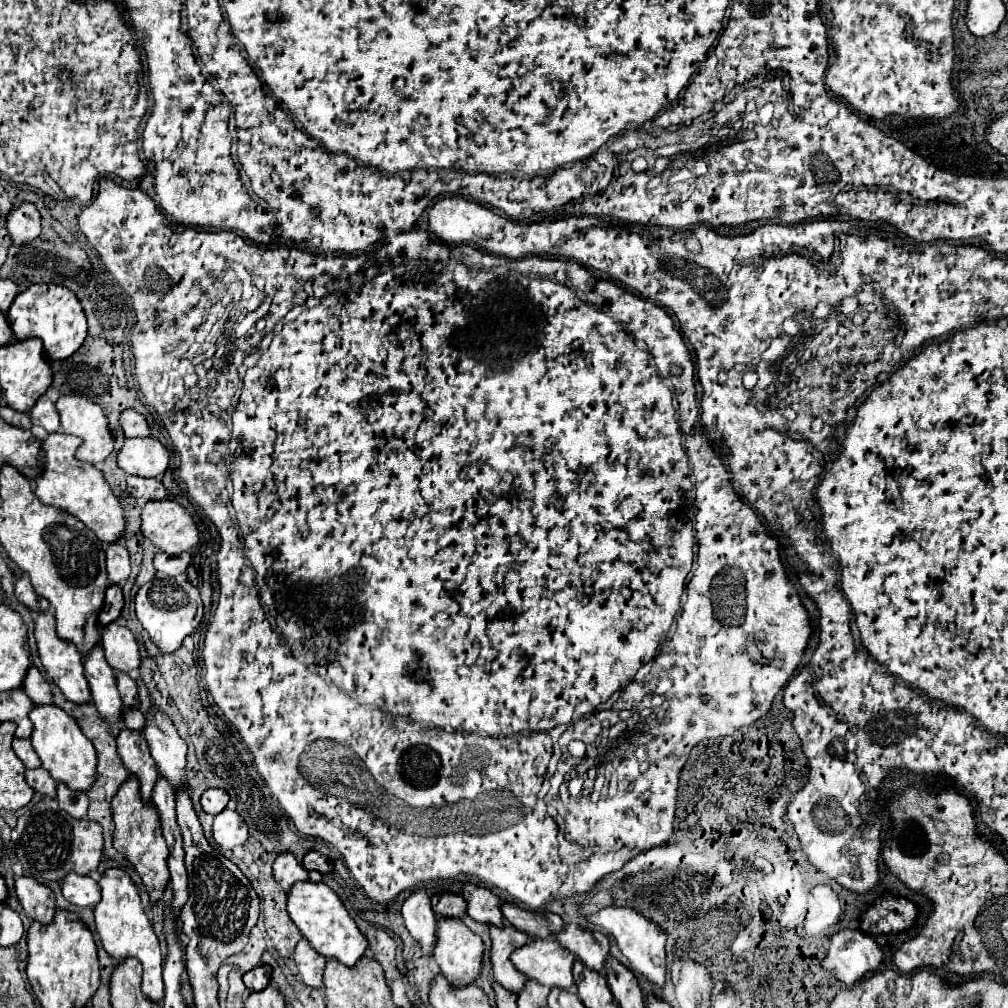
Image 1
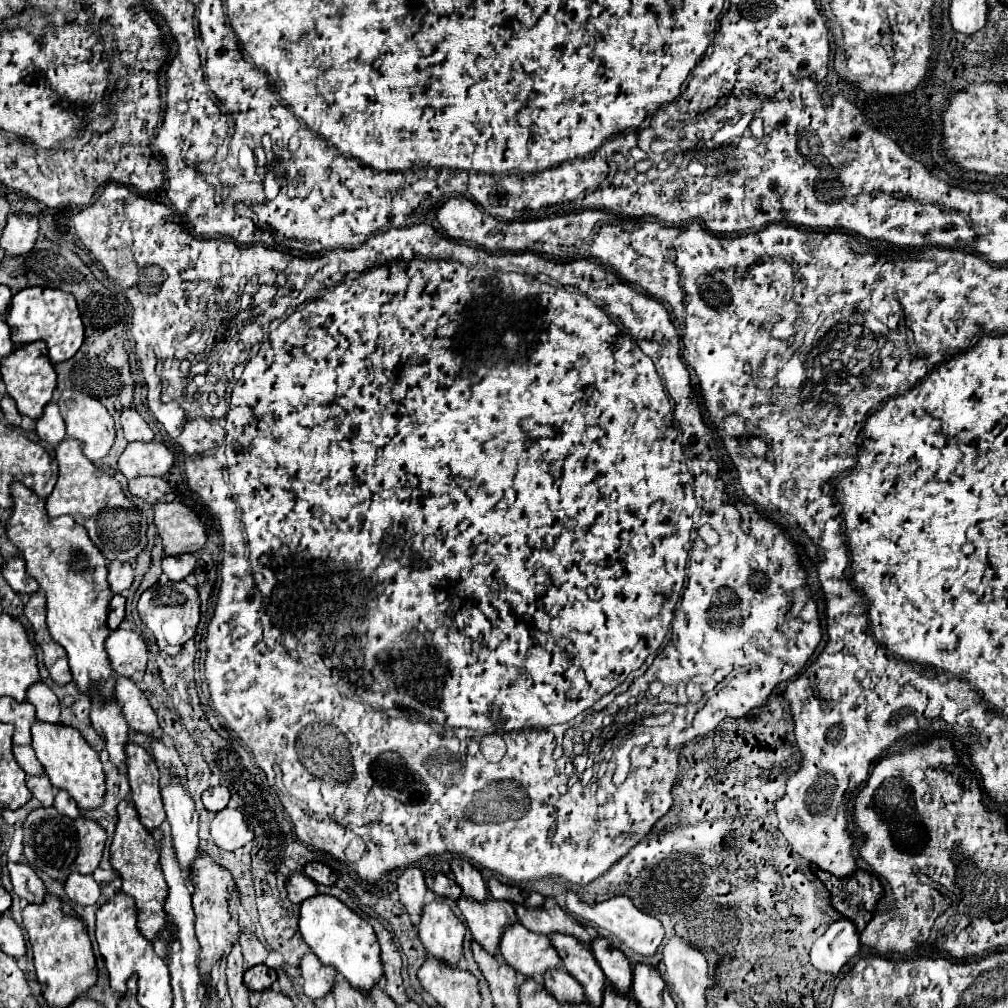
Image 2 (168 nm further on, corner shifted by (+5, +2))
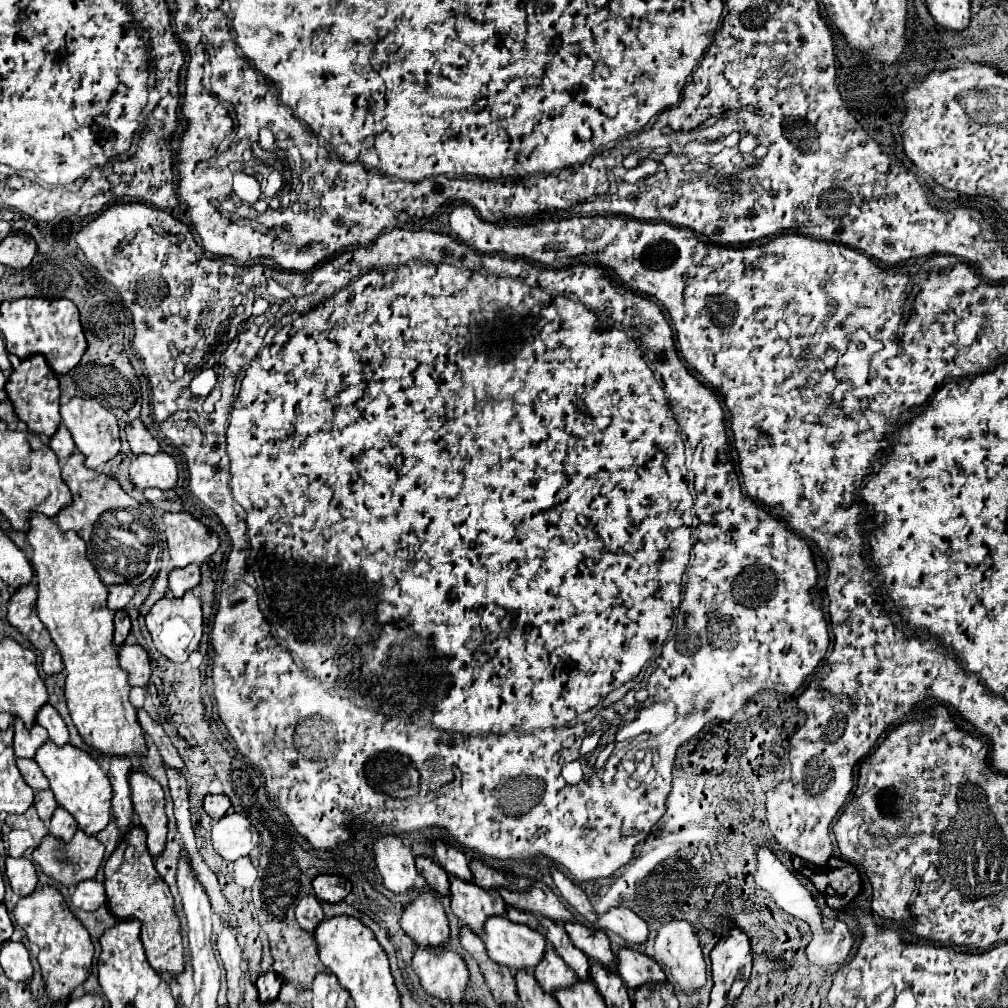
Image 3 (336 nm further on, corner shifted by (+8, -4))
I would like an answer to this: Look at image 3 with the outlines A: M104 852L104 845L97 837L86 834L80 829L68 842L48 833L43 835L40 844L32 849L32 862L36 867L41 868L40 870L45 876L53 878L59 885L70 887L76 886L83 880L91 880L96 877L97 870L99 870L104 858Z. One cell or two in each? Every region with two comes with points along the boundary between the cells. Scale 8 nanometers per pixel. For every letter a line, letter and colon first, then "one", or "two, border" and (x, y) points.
A: one

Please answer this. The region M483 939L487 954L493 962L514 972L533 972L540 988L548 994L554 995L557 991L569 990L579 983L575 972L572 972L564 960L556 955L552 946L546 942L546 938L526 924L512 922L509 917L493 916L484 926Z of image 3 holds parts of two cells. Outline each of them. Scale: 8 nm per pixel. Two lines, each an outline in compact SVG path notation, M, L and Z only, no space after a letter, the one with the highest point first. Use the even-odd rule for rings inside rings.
M493 916L484 926L483 939L489 958L512 971L533 972L545 958L546 938L526 926Z
M551 945L547 946L545 958L539 962L533 973L540 988L551 995L557 991L569 990L570 987L577 986L579 983L575 972L572 972L564 960L556 955Z

